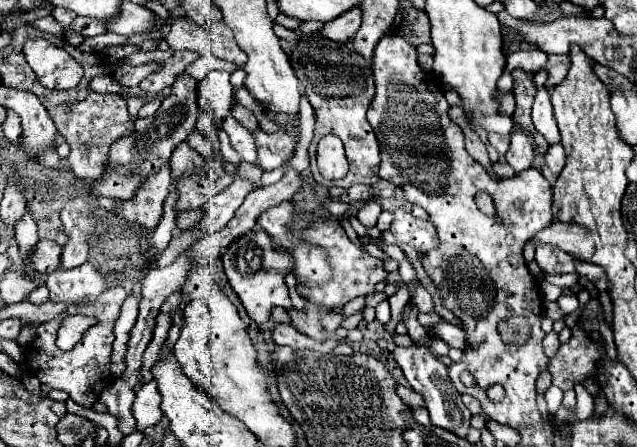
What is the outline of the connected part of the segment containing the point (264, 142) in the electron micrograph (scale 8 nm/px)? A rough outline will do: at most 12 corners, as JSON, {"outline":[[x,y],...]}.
{"outline":[[256,129],[258,165],[264,171],[280,167],[296,149],[282,129]]}

